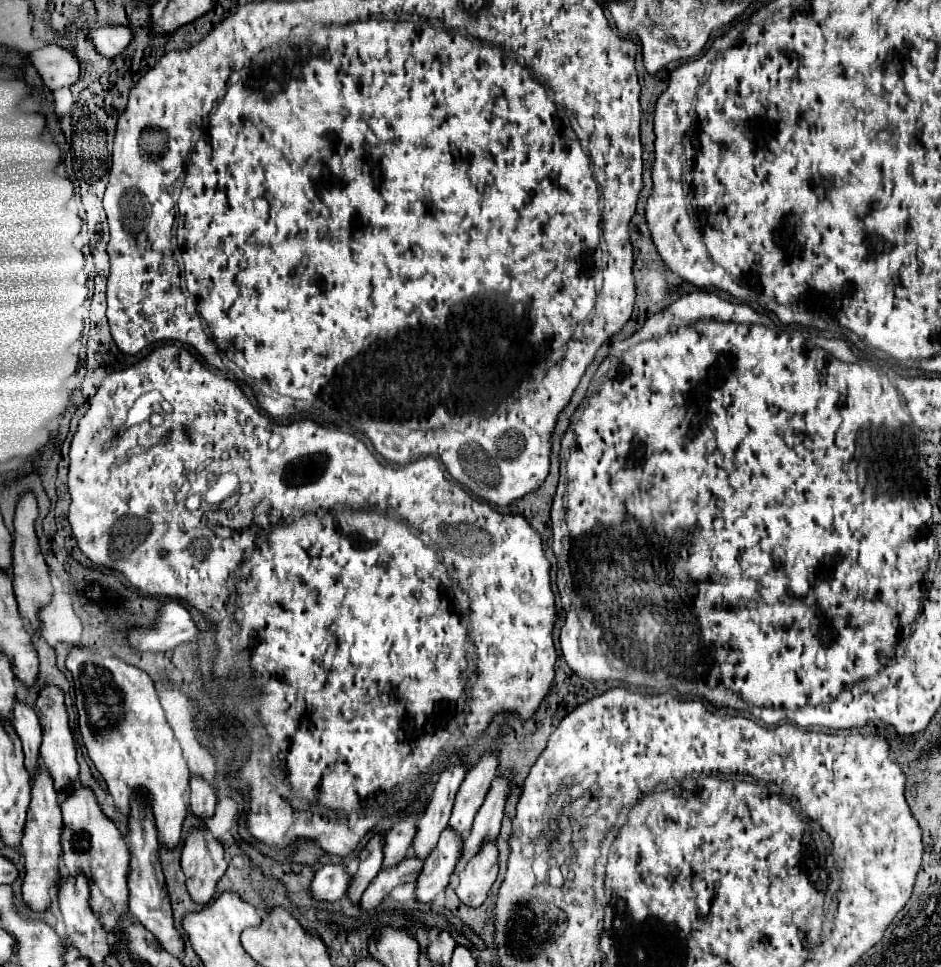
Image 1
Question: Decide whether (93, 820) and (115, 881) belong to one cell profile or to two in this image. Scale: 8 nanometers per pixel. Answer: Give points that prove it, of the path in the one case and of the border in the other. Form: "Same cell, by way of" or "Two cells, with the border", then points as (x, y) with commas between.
Same cell, by way of (110, 851)

